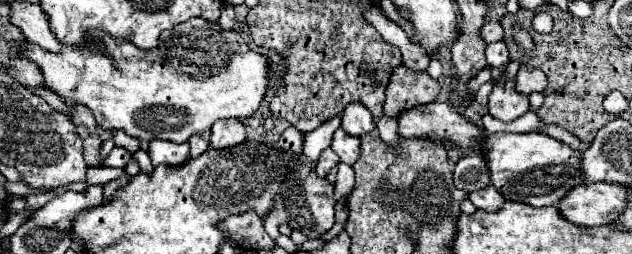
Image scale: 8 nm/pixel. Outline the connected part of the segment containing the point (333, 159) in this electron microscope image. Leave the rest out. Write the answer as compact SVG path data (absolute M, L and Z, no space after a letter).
M332 149L322 151L320 161L318 161L318 165L316 165L316 173L318 173L318 177L326 177L328 171L330 171L332 167L336 167L336 165L338 165L338 155L334 155Z

